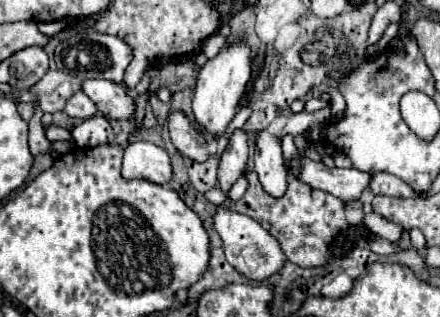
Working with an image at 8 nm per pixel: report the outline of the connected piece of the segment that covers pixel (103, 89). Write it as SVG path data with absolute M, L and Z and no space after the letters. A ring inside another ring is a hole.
M83 80L81 90L107 118L127 120L127 116L131 116L133 98L125 94L125 88L121 84L115 84L111 80Z

